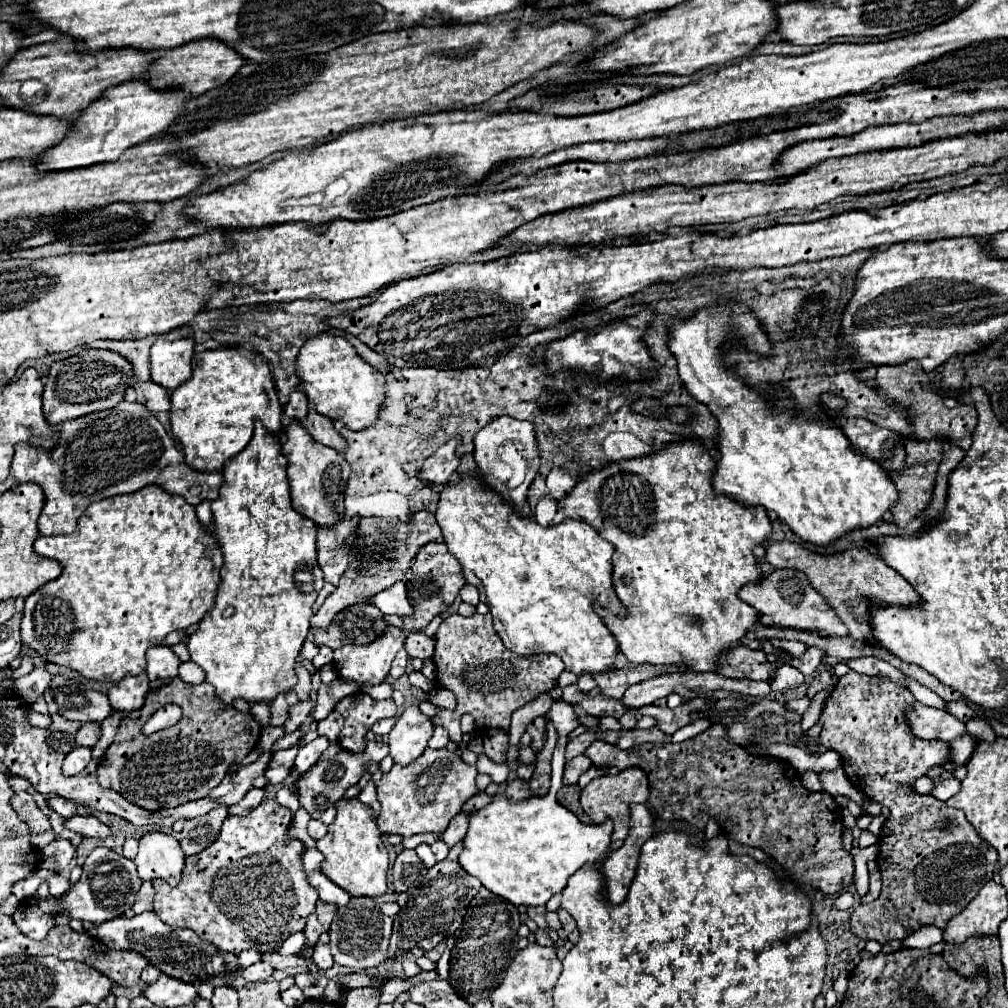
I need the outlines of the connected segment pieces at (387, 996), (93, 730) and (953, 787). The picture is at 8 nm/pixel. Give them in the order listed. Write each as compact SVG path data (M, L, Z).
M393 979L393 981L387 981L381 989L381 1001L383 1003L393 1003L403 991L407 991L409 987L415 987L415 983L411 981L403 981L403 979Z
M83 723L81 729L77 731L77 745L83 747L93 747L101 737L101 727L99 723Z
M952 777L951 779L935 779L935 787L931 791L933 797L939 801L945 801L945 795L956 795L959 792L961 782Z

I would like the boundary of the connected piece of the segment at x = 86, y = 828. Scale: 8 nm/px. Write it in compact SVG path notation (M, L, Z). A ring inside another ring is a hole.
M73 815L73 817L65 819L65 827L69 831L79 833L81 837L101 837L101 839L105 839L111 833L111 829L107 825L103 825L97 817L91 817L91 815L87 815L87 817Z

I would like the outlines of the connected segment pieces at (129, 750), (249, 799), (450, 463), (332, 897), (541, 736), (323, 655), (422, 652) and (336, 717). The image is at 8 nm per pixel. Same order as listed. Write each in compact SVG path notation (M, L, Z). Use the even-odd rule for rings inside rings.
M177 677L171 679L169 685L149 691L137 721L123 719L115 735L115 739L121 741L111 743L105 751L97 769L97 779L105 789L115 789L133 803L139 803L139 807L177 807L215 789L227 769L231 765L239 765L253 751L259 743L261 729L263 727L251 713L241 713L233 705L227 707L221 703L217 695L213 697L213 687L209 683L191 685ZM165 703L177 703L183 709L181 721L145 737L141 733L143 723Z
M251 787L251 791L245 795L245 799L243 799L239 805L229 807L229 813L231 813L231 815L247 815L249 811L253 811L253 809L263 801L263 795L265 795L265 789L255 789L255 787Z
M453 439L453 441L445 443L443 447L439 447L439 451L435 451L435 455L431 455L431 459L425 459L425 463L419 471L419 479L423 479L425 483L431 483L431 485L447 483L459 465L459 459L455 455L457 445L459 445L459 439Z
M311 871L311 873L307 873L307 881L309 881L311 887L315 887L315 891L319 893L319 899L325 901L325 903L343 907L343 905L347 905L349 897L351 897L347 891L343 891L343 889L337 887L331 879L327 879L321 871Z
M537 717L533 719L529 725L527 725L527 733L533 737L531 741L531 747L533 751L539 751L545 743L545 719L543 717Z
M321 647L319 655L313 659L313 665L315 665L315 669L321 669L321 667L325 667L329 663L333 663L333 651L329 647Z
M411 633L409 639L405 641L405 651L411 657L431 659L433 657L433 651L435 651L435 641L429 639L425 633Z
M331 711L327 719L317 723L317 733L327 737L331 743L335 743L339 739L341 729L343 729L343 717L337 711Z

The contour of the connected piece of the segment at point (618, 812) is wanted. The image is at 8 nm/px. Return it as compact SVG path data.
M629 767L621 771L619 775L603 775L593 779L583 791L581 791L581 807L583 811L591 817L595 825L605 823L607 819L613 821L613 835L611 835L611 845L609 849L619 849L623 845L627 831L629 831L629 805L631 803L645 803L649 797L649 781L643 771L637 767Z

